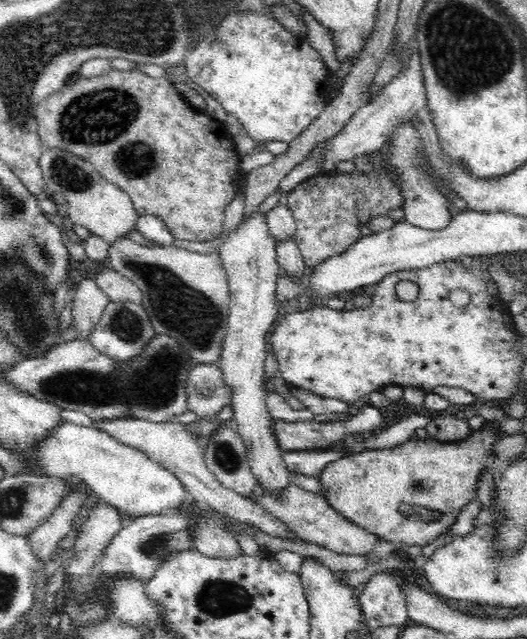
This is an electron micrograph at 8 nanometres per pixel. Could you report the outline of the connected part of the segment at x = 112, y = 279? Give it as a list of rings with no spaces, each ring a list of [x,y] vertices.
[[[103,268],[97,273],[95,280],[114,302],[132,301],[140,304],[144,300],[140,287],[114,268]]]

